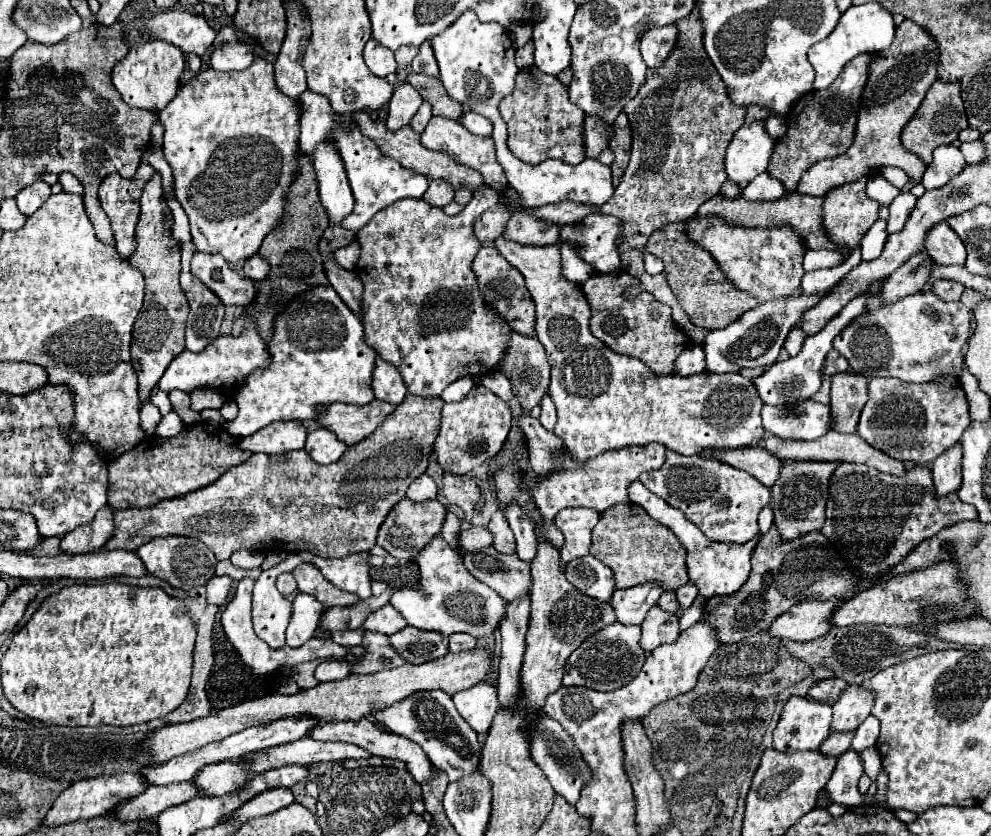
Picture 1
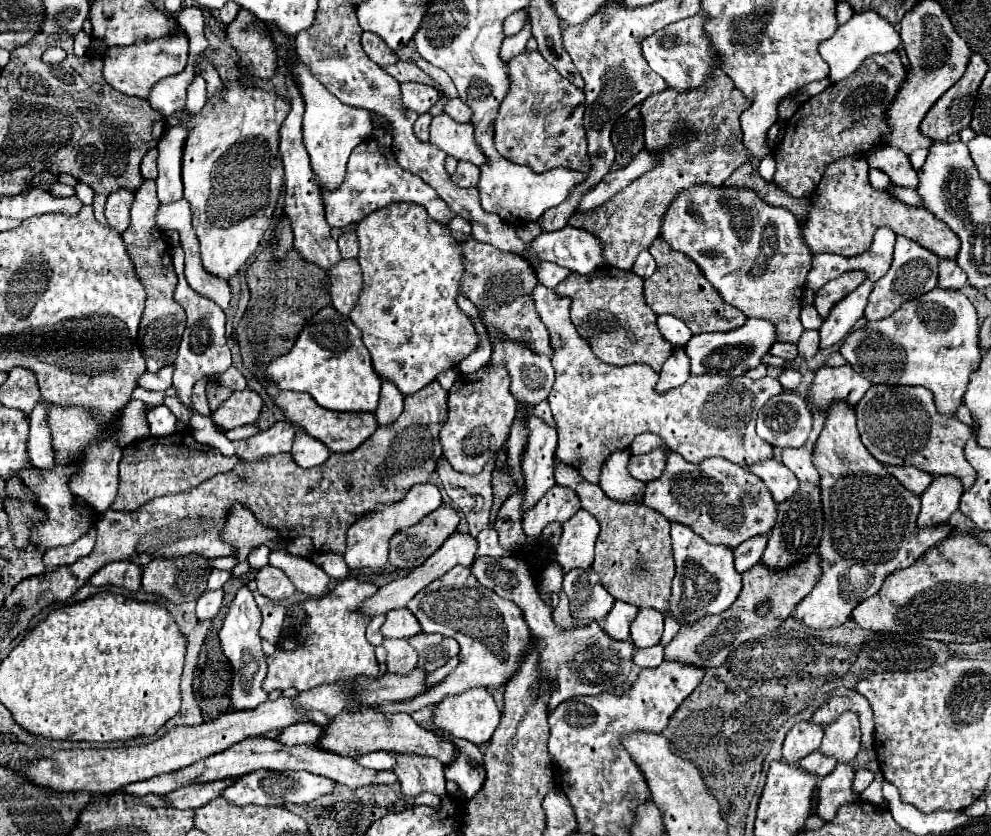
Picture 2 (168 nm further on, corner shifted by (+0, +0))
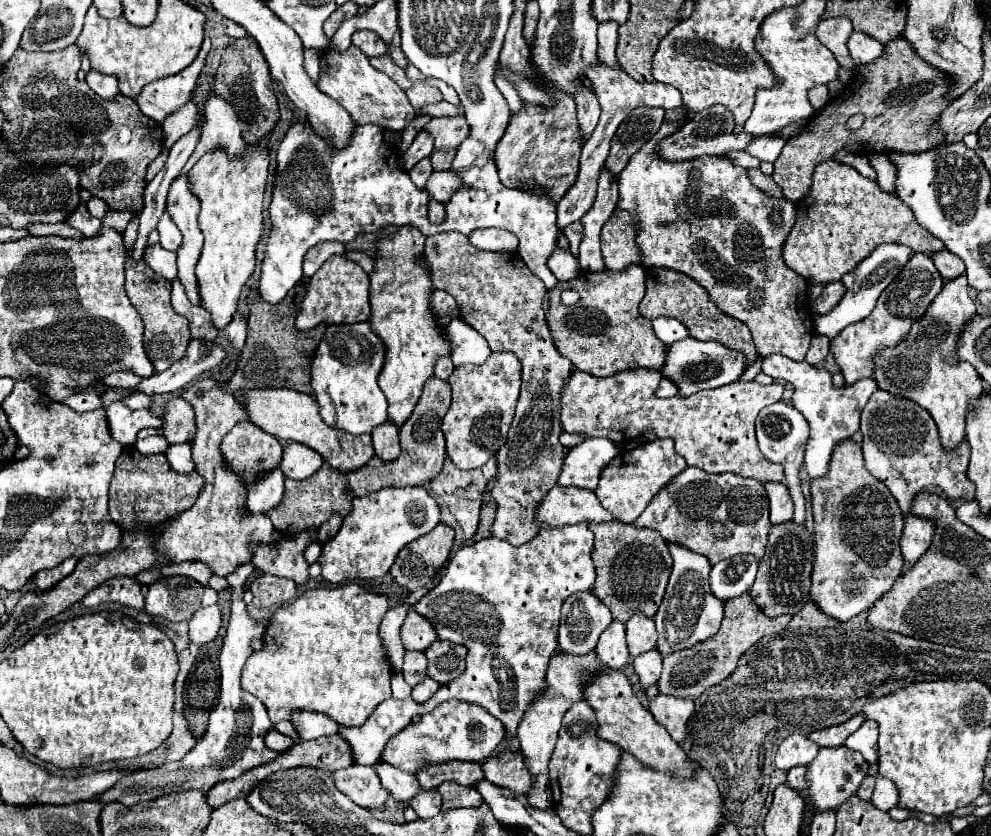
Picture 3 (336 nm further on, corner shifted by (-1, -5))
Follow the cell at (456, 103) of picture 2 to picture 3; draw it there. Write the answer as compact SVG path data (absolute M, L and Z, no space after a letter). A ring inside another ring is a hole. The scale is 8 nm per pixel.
M443 100L443 102L439 102L439 104L425 106L425 108L421 110L421 114L429 114L429 116L457 116L457 114L459 114L459 108Z

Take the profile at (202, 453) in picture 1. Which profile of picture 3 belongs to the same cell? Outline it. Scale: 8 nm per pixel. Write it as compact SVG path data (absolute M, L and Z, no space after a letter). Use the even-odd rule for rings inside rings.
M127 446L117 458L117 468L109 486L109 514L123 530L131 530L131 526L141 522L159 524L169 516L189 510L199 498L201 486L205 486L205 478L201 478L197 470L189 474L175 472L165 454L143 456L135 452L135 446Z

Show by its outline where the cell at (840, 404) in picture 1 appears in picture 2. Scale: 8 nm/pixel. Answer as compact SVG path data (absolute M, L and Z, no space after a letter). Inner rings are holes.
M832 405L832 409L828 411L826 425L814 447L812 463L820 475L820 501L824 511L824 533L818 547L822 575L812 593L798 603L794 617L812 629L828 629L846 623L854 607L864 599L876 595L890 573L910 567L920 555L940 543L952 527L944 523L936 529L916 529L920 497L908 493L876 459L872 459L872 455L860 441L854 409L848 409L846 405Z

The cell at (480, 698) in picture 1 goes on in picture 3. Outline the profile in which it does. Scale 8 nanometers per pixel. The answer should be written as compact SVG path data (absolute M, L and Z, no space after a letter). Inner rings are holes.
M447 700L433 712L423 714L421 722L409 724L405 730L395 734L385 744L381 760L411 774L415 774L425 764L439 764L449 760L483 762L495 752L503 736L505 736L503 724L495 716L491 716L483 706L461 700Z

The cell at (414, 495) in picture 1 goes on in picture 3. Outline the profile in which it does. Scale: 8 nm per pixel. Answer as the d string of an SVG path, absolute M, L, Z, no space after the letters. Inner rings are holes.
M421 486L417 488L383 488L365 498L353 498L353 512L343 520L337 536L323 544L321 576L327 582L341 584L355 578L385 576L399 550L411 540L427 534L439 524L439 504Z

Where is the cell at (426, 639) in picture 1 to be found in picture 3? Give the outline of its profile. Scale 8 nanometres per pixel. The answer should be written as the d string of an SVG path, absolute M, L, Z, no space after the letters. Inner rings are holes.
M435 640L425 650L427 676L437 680L439 684L445 684L457 678L465 670L465 654L467 654L467 648L461 644Z

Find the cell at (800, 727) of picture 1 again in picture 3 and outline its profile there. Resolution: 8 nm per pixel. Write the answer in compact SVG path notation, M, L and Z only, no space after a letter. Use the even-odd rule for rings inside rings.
M791 734L787 736L777 750L775 764L781 770L791 770L795 766L807 766L817 756L819 748L813 740L809 740L803 734Z

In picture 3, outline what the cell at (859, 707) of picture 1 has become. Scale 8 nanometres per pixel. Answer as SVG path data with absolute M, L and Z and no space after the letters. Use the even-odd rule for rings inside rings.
M835 746L835 748L821 748L817 758L809 764L807 780L809 780L809 792L807 798L813 802L817 810L837 810L849 796L855 794L857 786L865 778L865 758L859 752L849 750L847 746Z

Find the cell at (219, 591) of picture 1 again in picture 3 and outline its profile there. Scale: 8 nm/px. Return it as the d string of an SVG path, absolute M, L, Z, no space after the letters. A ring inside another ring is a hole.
M219 604L199 608L189 620L189 640L203 646L211 642L221 628L221 612Z

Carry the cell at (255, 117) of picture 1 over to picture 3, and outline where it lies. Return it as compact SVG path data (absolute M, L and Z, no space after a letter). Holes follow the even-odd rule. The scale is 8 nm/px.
M263 140L247 142L245 146L247 146L249 154L245 154L245 158L241 158L241 160L231 160L225 154L225 150L221 150L221 146L215 146L213 150L205 152L199 158L199 162L187 172L189 186L201 202L199 228L205 236L203 252L201 252L201 258L199 258L199 264L197 264L197 280L199 280L201 302L203 302L203 308L207 308L211 312L213 324L219 330L225 328L231 322L231 318L237 310L241 288L245 286L245 282L251 278L251 274L255 270L255 248L257 248L257 244L263 236L263 196L265 196L265 184L267 184L269 148Z

